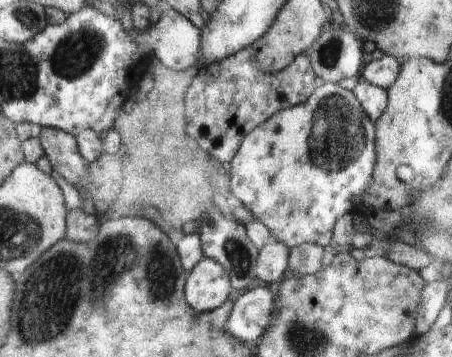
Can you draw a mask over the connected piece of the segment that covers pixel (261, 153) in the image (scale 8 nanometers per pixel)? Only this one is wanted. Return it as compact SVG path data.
M325 83L316 88L307 102L276 112L245 136L228 164L229 188L236 202L269 229L273 240L288 249L303 243L315 243L325 248L332 242L338 220L352 214L367 188L372 186L371 176L377 164L375 158L375 122L364 111L353 91L342 88L339 83Z

